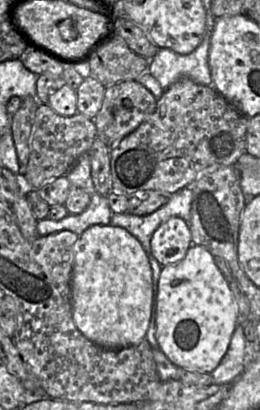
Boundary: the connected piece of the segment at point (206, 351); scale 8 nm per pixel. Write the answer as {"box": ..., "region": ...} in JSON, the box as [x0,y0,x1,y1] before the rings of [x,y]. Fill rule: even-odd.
{"box":[156,244,238,373],"region":[[[192,244],[185,257],[175,264],[162,266],[156,313],[156,339],[159,348],[176,366],[212,373],[224,358],[237,326],[238,307],[229,281],[204,247]]]}

